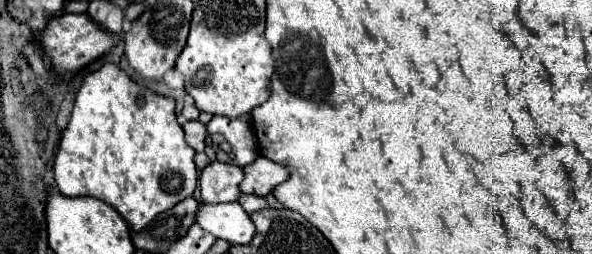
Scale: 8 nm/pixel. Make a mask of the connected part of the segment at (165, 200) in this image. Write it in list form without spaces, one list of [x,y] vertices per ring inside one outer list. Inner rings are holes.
[[[109,63],[83,79],[69,123],[61,133],[53,173],[61,195],[95,197],[105,201],[129,223],[133,231],[143,231],[159,213],[193,195],[197,187],[197,167],[193,163],[193,155],[195,151],[185,143],[183,129],[177,123],[175,101],[137,85],[119,67]]]

